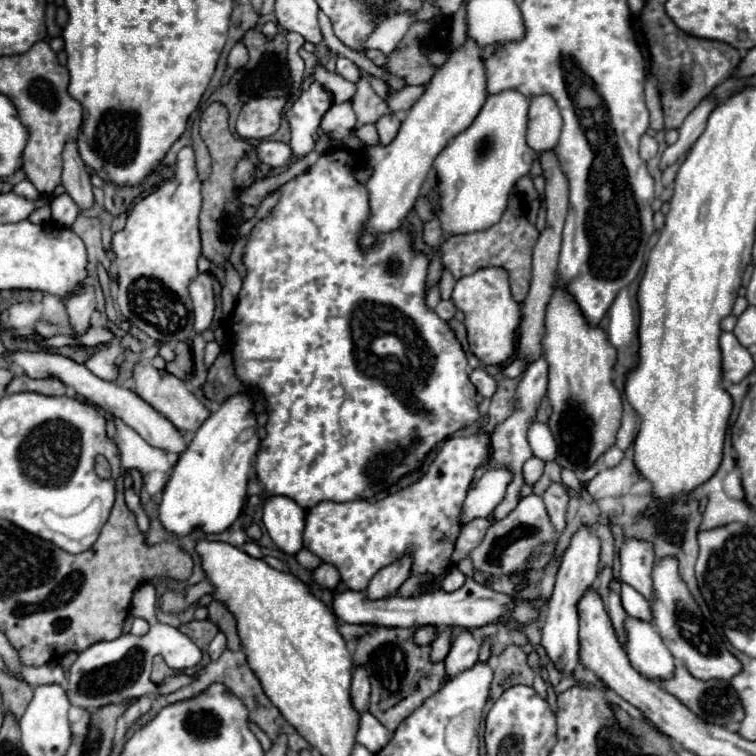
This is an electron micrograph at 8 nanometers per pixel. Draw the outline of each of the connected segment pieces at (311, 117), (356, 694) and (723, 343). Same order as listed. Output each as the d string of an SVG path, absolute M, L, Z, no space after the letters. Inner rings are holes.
M313 82L301 96L285 110L285 118L291 126L291 148L297 158L303 158L313 150L313 134L319 128L323 114L331 108L333 96L319 82Z
M357 666L353 672L351 698L353 698L353 706L359 712L365 712L369 708L369 674L367 674L365 666Z
M723 332L719 338L721 348L721 370L725 382L741 382L753 370L753 358L745 346L737 344L737 338L731 332Z

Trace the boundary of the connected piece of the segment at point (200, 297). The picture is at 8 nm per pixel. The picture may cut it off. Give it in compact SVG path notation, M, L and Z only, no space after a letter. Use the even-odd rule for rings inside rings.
M199 272L189 284L189 294L191 294L191 300L193 300L195 332L203 332L211 326L213 310L215 310L211 274L209 272Z

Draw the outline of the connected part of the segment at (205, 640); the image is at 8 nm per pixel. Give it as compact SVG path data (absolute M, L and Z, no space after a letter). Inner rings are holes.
M193 620L193 622L189 622L189 624L183 624L179 630L185 632L185 634L201 648L203 660L201 660L199 666L207 666L207 664L211 662L211 658L209 658L209 654L207 654L207 646L209 646L209 642L213 640L213 636L219 632L219 628L217 628L211 620L203 620L203 622Z

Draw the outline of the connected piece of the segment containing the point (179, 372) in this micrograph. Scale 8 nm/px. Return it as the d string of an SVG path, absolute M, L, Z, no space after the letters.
M181 342L181 344L175 344L173 346L173 352L175 352L175 358L171 362L167 362L167 370L171 374L175 374L177 378L183 378L187 380L193 372L193 354L191 354L191 346L187 342Z

